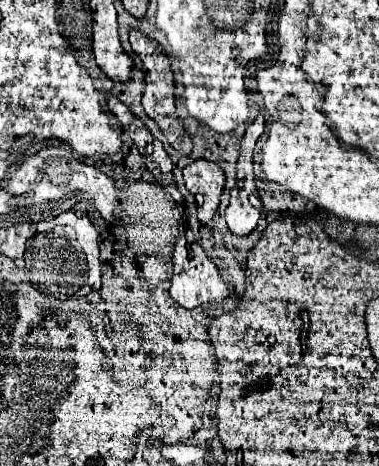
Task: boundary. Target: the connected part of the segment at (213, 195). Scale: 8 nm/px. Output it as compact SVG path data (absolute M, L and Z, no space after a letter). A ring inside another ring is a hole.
M198 159L184 167L184 183L192 195L202 197L202 205L198 207L198 221L206 225L220 203L220 195L224 189L224 171L206 159Z

